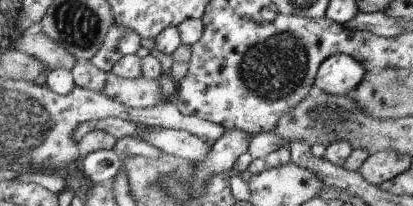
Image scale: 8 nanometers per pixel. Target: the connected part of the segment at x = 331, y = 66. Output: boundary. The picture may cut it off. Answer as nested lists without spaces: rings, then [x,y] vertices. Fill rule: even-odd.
[[[336,54],[328,59],[315,76],[315,85],[330,95],[351,94],[361,83],[367,71],[362,62],[346,54]]]

